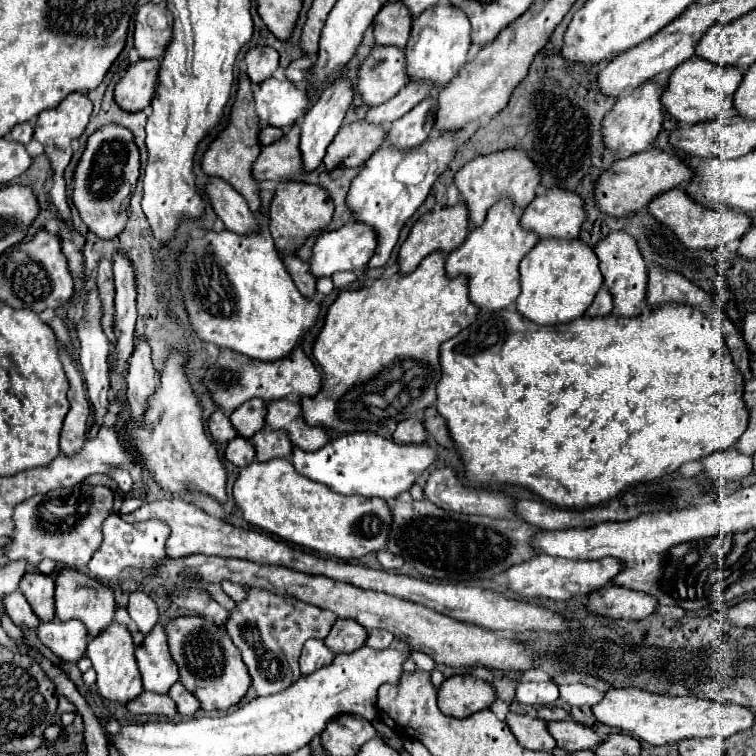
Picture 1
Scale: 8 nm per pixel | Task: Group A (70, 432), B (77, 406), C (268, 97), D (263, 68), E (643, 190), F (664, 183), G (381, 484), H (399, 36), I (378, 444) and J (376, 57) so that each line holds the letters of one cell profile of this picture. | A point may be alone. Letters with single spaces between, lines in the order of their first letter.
A B
C
D
E F
G I
H
J

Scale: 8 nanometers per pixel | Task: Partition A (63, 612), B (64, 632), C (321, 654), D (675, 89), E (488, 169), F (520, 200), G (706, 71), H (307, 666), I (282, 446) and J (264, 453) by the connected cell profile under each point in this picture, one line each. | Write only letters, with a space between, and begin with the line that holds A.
A
B
C H
D G
E F
I J

